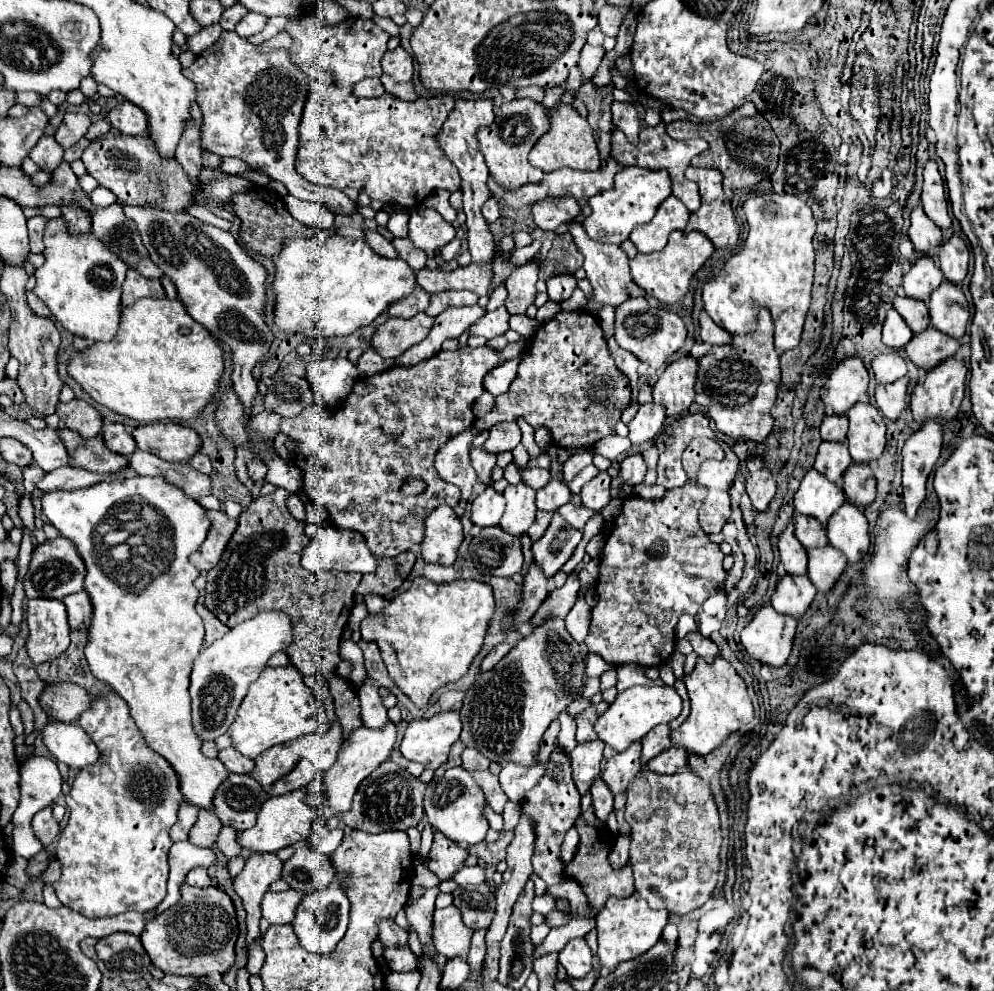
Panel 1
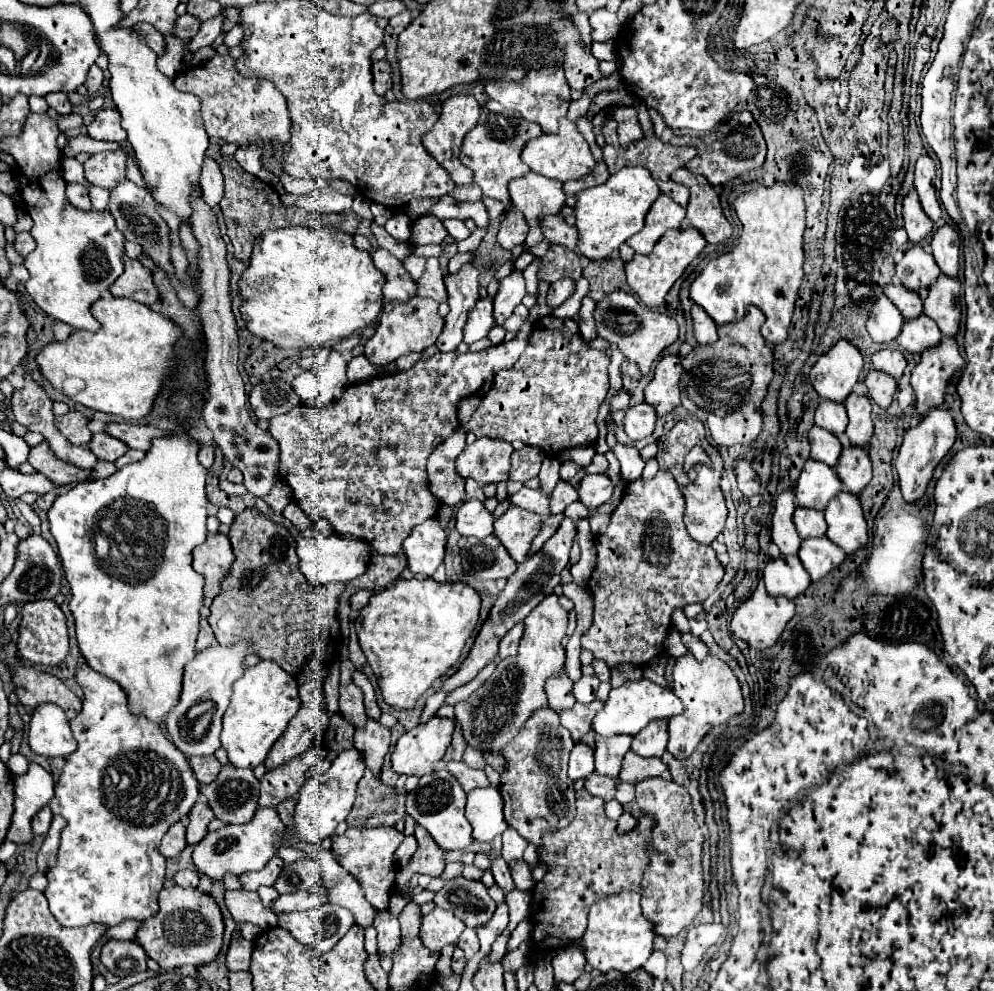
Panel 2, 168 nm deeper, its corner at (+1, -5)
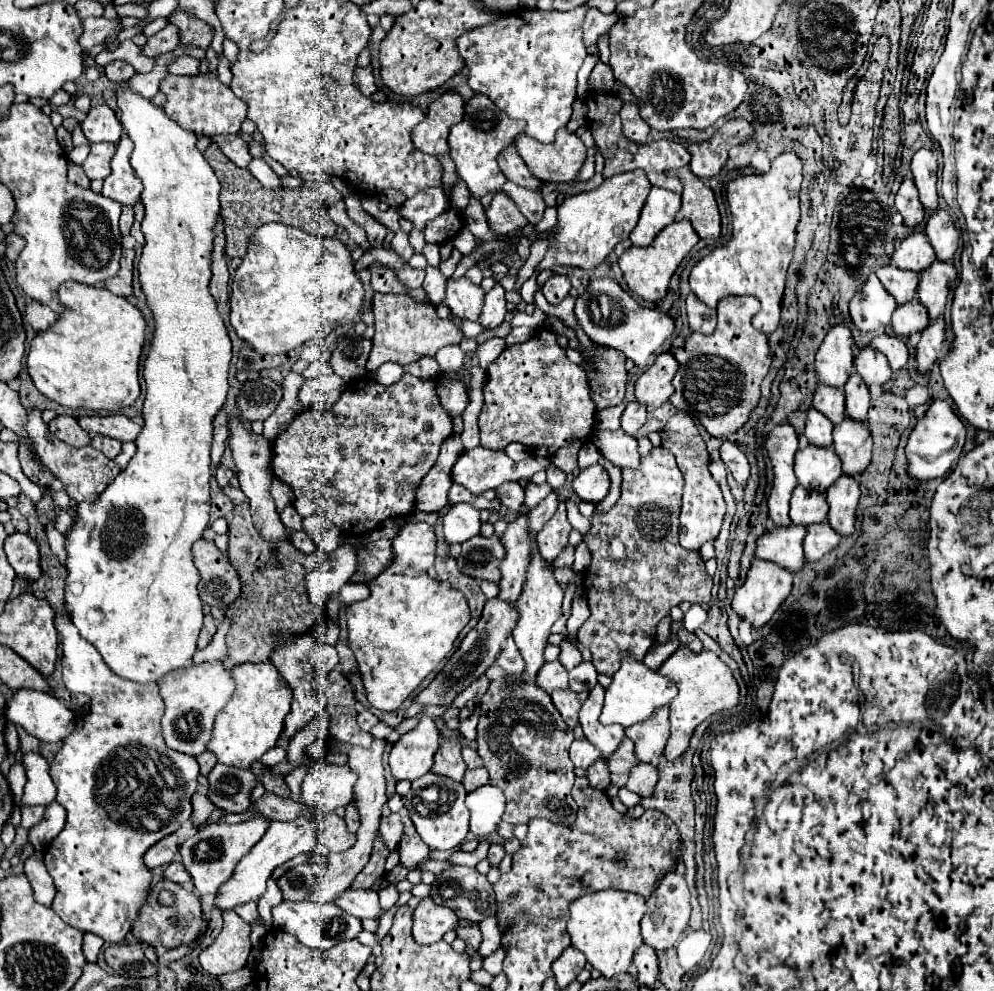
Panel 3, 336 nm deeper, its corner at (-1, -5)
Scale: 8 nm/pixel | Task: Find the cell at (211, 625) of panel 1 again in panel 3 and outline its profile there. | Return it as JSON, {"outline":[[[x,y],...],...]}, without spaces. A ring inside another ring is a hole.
{"outline":[[[207,614],[207,616],[205,616],[205,626],[203,626],[201,636],[199,636],[199,642],[197,642],[197,648],[205,648],[205,646],[211,642],[211,638],[213,638],[215,630],[217,630],[215,620],[213,620],[213,616],[211,616],[211,614]]]}

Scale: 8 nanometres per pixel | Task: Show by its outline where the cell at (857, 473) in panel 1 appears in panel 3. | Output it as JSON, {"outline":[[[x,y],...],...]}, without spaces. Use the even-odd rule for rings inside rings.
{"outline":[[[845,418],[845,422],[841,426],[833,428],[833,448],[837,452],[837,456],[841,458],[843,464],[843,474],[847,476],[859,476],[867,470],[867,466],[871,464],[871,432],[867,428],[867,424],[857,424],[851,422],[849,418]]]}

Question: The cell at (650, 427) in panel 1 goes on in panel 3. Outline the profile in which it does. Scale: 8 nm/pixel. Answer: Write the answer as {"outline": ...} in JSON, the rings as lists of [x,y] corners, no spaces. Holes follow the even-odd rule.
{"outline":[[[629,402],[623,416],[621,416],[621,428],[629,434],[635,436],[635,432],[647,422],[647,408],[639,402]]]}

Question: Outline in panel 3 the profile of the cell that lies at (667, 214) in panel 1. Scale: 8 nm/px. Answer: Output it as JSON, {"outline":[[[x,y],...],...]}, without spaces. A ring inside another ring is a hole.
{"outline":[[[653,186],[649,192],[649,198],[641,210],[639,224],[631,232],[633,246],[649,246],[665,226],[673,224],[675,214],[679,210],[681,210],[679,194]]]}

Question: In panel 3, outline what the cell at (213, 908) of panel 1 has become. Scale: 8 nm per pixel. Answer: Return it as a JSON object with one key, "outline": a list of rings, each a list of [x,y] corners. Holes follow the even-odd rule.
{"outline":[[[161,880],[159,884],[155,884],[151,888],[151,896],[147,898],[143,910],[139,910],[139,918],[133,922],[133,928],[131,928],[133,936],[139,942],[145,942],[153,948],[163,946],[165,950],[171,950],[171,948],[177,948],[183,944],[193,944],[201,936],[201,930],[203,930],[203,910],[201,910],[199,896],[195,892],[185,890],[183,886],[179,886],[175,882],[169,882],[169,880]],[[161,890],[169,890],[173,894],[175,900],[171,906],[159,904]]]}

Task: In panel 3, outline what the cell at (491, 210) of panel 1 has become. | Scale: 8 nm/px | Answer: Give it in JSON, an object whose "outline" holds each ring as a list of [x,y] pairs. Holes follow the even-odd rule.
{"outline":[[[443,188],[423,190],[423,194],[417,194],[415,198],[409,198],[403,202],[401,216],[415,224],[415,228],[409,232],[409,242],[415,254],[423,254],[423,248],[427,246],[427,242],[423,240],[423,226],[435,216],[441,216],[449,208],[451,208],[451,202],[449,202],[449,196],[443,192]]]}

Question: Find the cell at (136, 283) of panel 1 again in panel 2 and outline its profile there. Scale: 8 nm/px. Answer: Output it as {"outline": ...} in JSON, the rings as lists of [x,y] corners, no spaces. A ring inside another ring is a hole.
{"outline":[[[125,258],[125,272],[117,278],[117,282],[113,282],[109,290],[113,296],[131,298],[143,304],[153,304],[159,300],[149,268],[145,268],[139,260],[131,260],[131,258]]]}

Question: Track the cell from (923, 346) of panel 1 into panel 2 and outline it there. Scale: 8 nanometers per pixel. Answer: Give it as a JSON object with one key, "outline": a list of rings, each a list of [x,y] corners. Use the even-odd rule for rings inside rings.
{"outline":[[[921,314],[919,318],[905,320],[905,326],[901,328],[901,334],[897,336],[897,342],[907,352],[911,352],[913,356],[919,356],[923,350],[937,346],[941,336],[943,334],[939,332],[937,324],[929,316]]]}

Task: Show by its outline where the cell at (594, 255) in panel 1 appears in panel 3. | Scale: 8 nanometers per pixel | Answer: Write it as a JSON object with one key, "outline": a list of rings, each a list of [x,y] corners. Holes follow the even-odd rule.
{"outline":[[[507,182],[507,184],[503,186],[503,190],[505,190],[505,194],[509,194],[509,196],[515,200],[515,204],[519,206],[519,210],[523,212],[523,216],[525,216],[531,224],[541,222],[543,212],[545,212],[545,208],[547,208],[547,204],[543,202],[541,194],[523,190],[523,188],[519,188],[519,186],[511,184],[511,182]]]}

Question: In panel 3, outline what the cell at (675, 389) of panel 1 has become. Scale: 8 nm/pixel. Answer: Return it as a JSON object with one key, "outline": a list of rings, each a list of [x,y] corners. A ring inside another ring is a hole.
{"outline":[[[663,352],[655,360],[655,364],[639,376],[635,384],[635,396],[641,404],[647,406],[649,412],[669,400],[669,396],[675,390],[671,380],[677,370],[679,370],[679,362],[675,360],[675,356],[671,352]]]}

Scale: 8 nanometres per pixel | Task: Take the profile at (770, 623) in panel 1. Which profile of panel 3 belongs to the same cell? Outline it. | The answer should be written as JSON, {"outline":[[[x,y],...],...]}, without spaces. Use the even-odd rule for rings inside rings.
{"outline":[[[755,558],[751,562],[751,570],[745,578],[745,584],[741,588],[737,588],[731,606],[739,614],[741,620],[747,620],[753,628],[763,628],[775,616],[775,612],[785,602],[785,598],[791,594],[791,590],[793,590],[793,576],[787,570],[783,570],[771,562],[763,562],[759,558]]]}

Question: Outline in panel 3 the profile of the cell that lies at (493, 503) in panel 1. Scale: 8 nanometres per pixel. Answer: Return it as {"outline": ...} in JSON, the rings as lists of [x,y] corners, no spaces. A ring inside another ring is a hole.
{"outline":[[[457,504],[443,516],[443,534],[449,544],[461,544],[481,532],[479,510],[471,504]]]}

